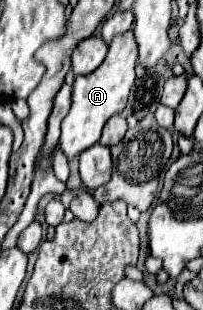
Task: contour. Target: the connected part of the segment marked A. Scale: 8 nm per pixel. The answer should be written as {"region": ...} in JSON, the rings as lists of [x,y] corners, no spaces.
{"region":[[[125,32],[123,36],[117,36],[111,42],[107,58],[95,72],[91,72],[89,76],[75,78],[71,108],[69,108],[69,114],[63,118],[61,140],[59,140],[59,148],[67,160],[71,160],[73,156],[79,156],[83,150],[97,144],[101,138],[103,124],[113,114],[119,114],[125,108],[129,90],[135,82],[135,62],[137,62],[135,38],[133,38],[133,32]]]}

